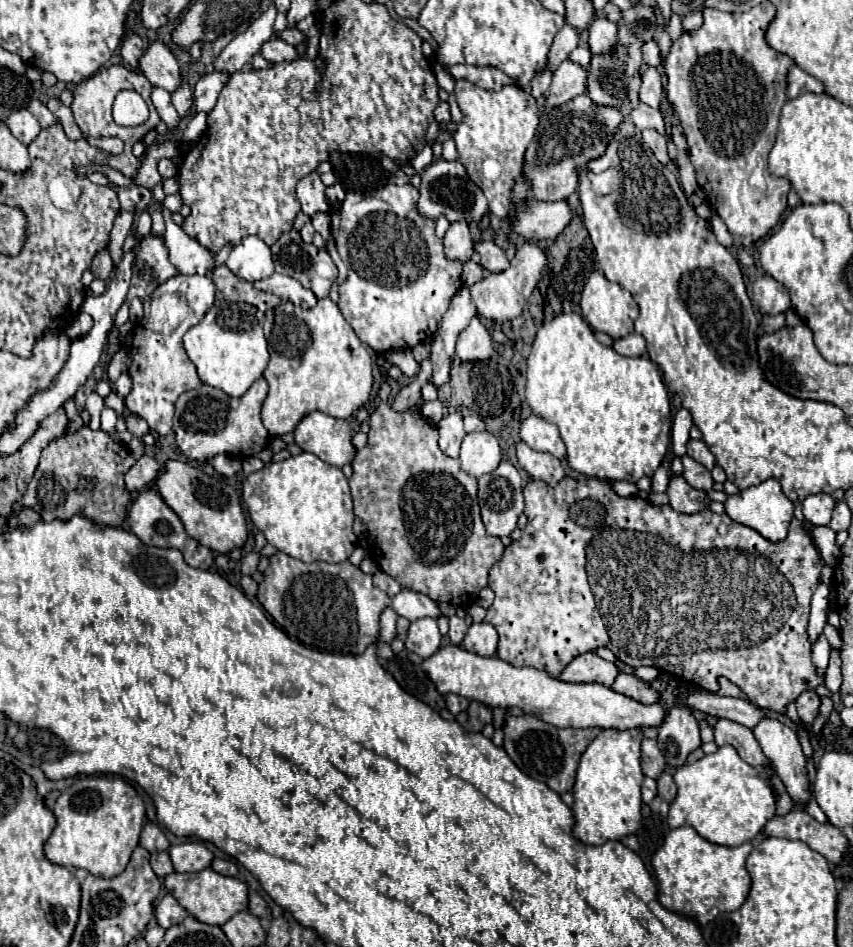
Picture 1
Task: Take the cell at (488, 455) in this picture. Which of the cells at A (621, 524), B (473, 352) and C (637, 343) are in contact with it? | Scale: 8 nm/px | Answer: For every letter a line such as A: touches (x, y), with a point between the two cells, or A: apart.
A: apart
B: apart
C: apart

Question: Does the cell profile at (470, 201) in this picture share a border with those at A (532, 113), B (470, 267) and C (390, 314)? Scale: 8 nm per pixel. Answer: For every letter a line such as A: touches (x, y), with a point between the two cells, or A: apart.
A: touches (474, 183)
B: apart
C: touches (417, 209)

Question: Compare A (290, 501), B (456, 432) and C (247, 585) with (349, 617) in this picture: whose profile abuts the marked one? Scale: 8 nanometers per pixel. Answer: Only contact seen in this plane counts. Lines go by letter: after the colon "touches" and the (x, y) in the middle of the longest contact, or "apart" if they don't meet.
A: touches (310, 561)
B: apart
C: touches (256, 593)

